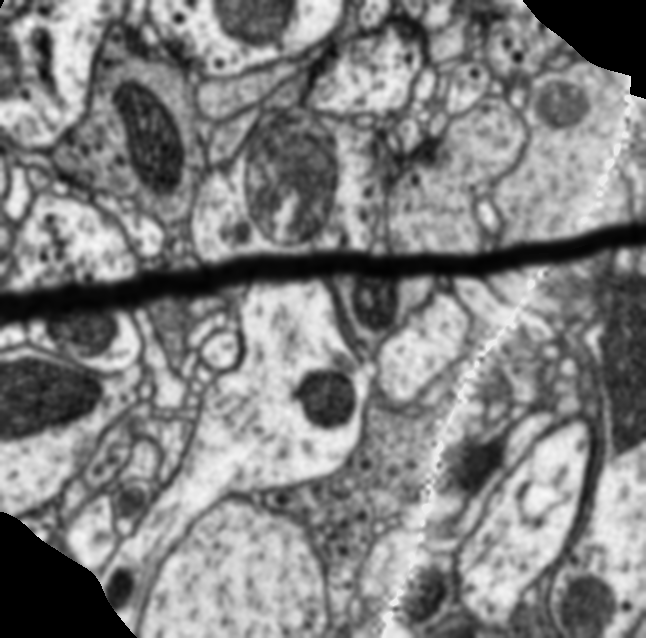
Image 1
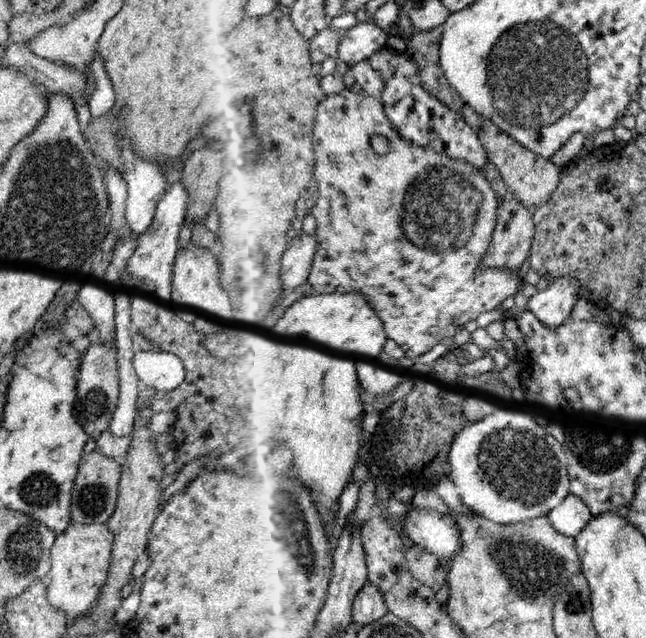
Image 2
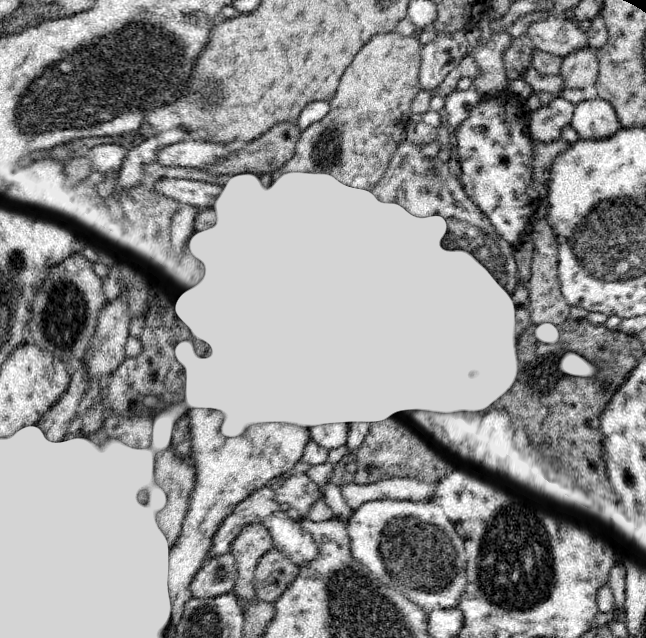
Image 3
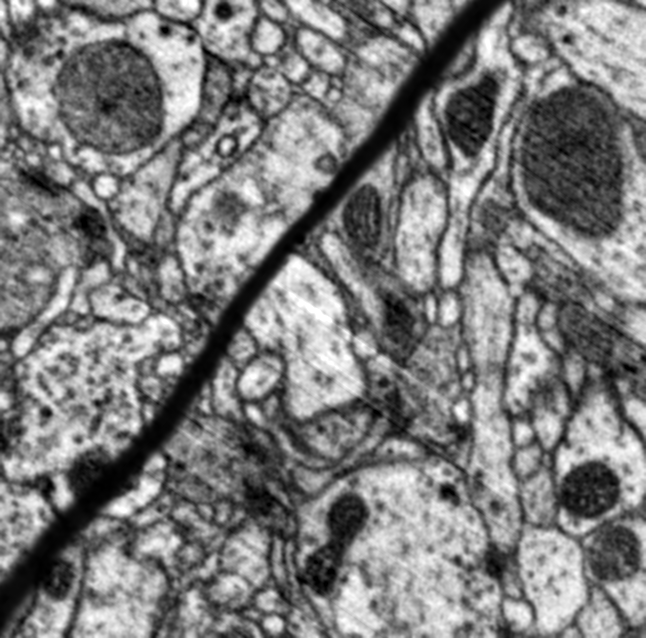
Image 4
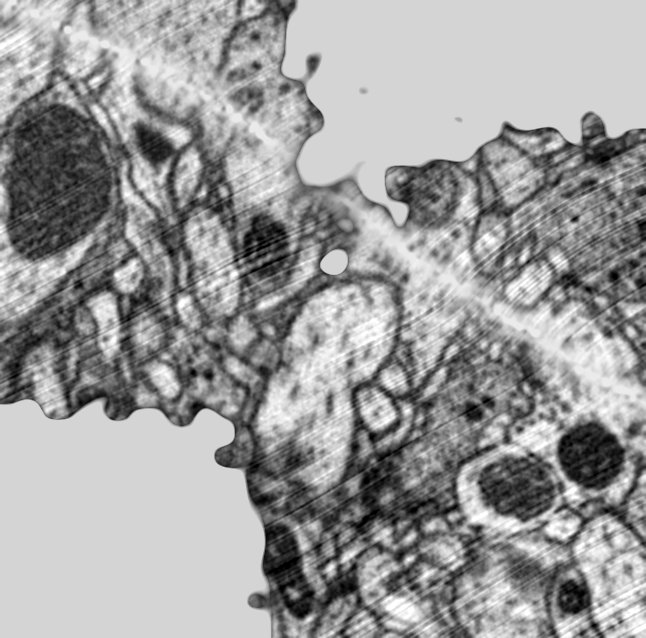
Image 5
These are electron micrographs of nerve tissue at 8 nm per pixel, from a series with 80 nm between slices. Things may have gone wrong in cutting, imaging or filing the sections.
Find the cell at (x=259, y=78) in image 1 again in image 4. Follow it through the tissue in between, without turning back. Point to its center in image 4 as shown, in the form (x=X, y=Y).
(x=140, y=200)

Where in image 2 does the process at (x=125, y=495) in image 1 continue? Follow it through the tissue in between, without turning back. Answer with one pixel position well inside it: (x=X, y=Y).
(x=370, y=605)

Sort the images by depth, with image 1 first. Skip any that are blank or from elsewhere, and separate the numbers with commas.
1, 3, 2, 5, 4

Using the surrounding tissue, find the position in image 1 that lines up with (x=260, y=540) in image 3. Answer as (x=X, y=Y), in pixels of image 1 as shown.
(x=143, y=453)

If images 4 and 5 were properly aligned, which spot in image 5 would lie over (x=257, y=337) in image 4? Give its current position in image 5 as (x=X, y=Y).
(x=374, y=360)

